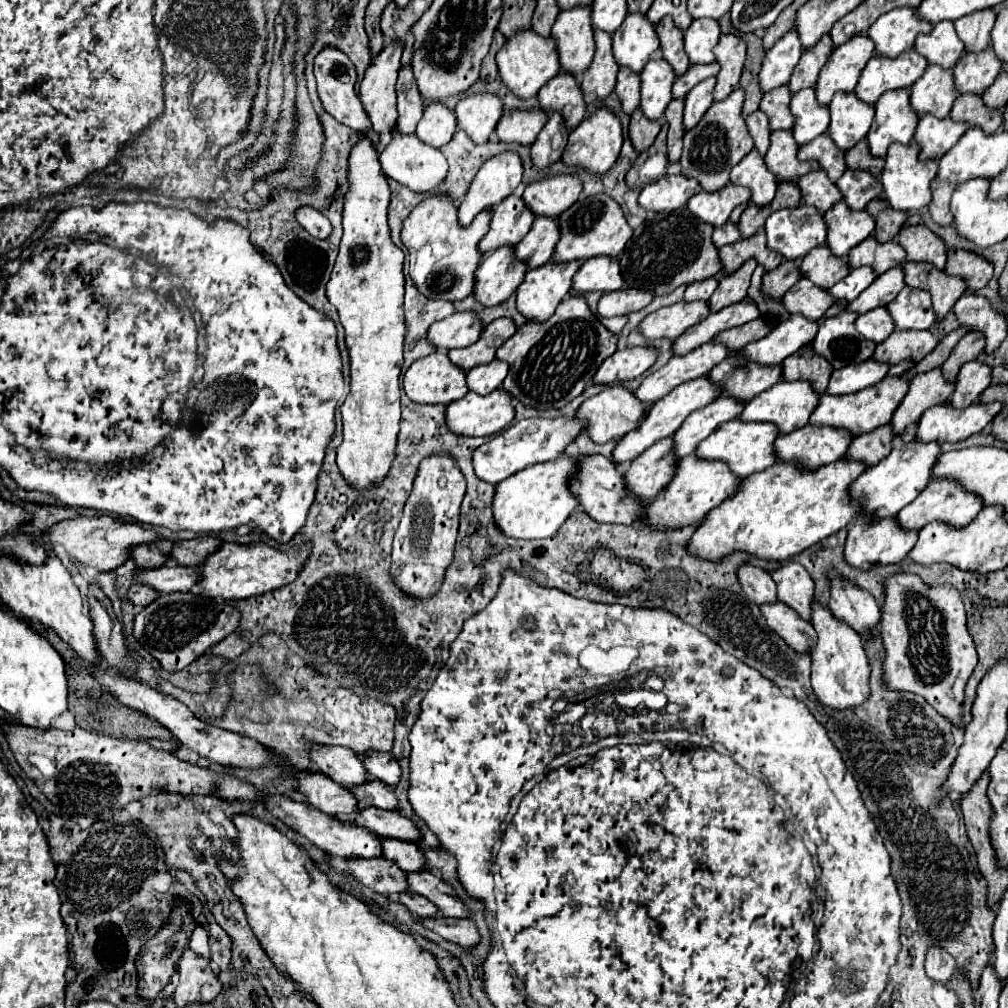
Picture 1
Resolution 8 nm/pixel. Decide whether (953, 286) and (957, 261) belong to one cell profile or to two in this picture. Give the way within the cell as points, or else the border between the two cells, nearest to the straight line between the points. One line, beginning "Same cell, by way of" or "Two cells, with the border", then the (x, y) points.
Two cells, with the border (945, 270), (946, 273), (948, 273), (948, 275), (955, 275), (961, 277), (962, 279), (965, 279), (965, 282), (967, 283), (967, 292)

